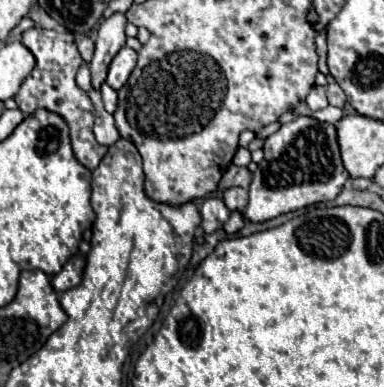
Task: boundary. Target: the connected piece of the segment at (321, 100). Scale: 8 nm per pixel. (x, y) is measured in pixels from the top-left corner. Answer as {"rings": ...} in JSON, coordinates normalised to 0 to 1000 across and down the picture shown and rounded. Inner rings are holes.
{"rings":[[[815,222],[810,238],[799,243],[794,253],[799,274],[810,284],[836,284],[836,279],[852,279],[852,248],[846,248],[846,227],[841,222]]]}

